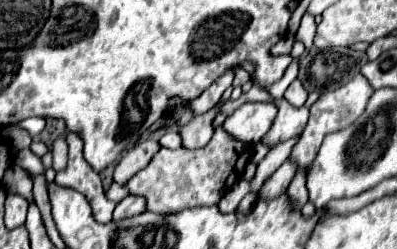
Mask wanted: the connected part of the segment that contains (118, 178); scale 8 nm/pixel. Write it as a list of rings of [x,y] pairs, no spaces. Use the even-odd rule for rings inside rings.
[[[144,140],[136,146],[132,146],[116,164],[114,168],[114,182],[118,184],[126,184],[136,172],[140,172],[142,168],[148,166],[148,162],[152,160],[152,156],[160,150],[160,144],[156,140]]]

